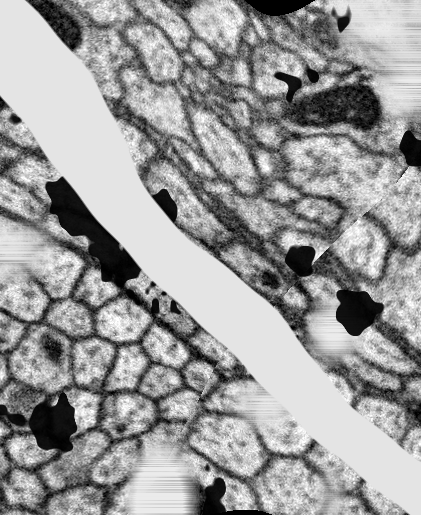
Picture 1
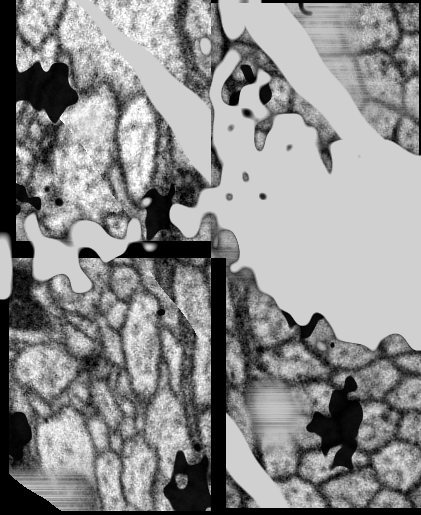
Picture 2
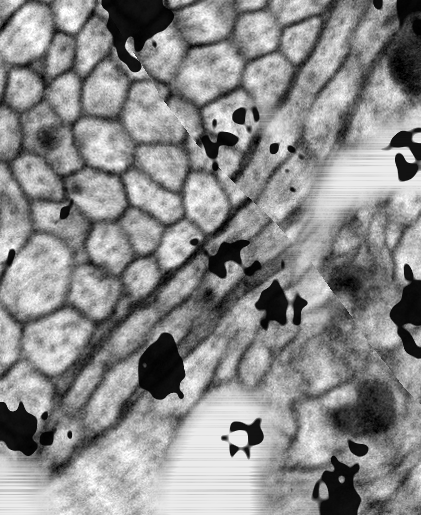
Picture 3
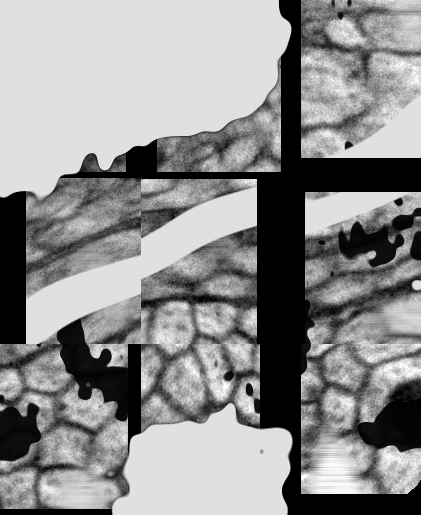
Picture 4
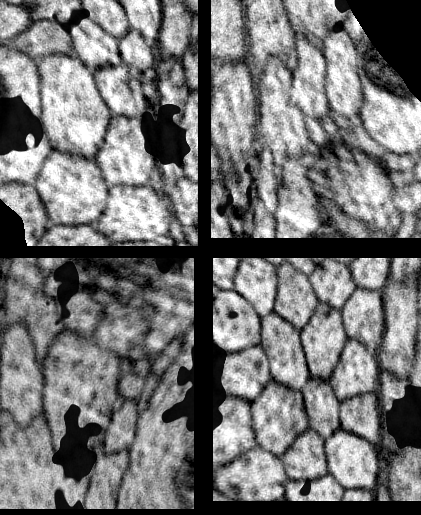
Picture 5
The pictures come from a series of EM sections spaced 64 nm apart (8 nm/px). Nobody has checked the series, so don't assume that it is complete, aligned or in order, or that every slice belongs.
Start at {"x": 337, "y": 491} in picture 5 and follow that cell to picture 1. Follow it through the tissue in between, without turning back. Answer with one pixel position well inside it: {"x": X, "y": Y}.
{"x": 132, "y": 359}

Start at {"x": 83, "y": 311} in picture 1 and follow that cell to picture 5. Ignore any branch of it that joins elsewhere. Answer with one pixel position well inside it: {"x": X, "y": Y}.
{"x": 323, "y": 408}

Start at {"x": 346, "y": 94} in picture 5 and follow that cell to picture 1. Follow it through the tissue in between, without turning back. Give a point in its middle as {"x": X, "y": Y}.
{"x": 148, "y": 3}

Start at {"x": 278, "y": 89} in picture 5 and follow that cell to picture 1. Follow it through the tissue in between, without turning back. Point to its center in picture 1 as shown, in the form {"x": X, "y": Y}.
{"x": 163, "y": 106}

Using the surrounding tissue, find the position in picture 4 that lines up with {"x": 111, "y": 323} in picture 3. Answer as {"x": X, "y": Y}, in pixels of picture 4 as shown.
{"x": 367, "y": 304}

